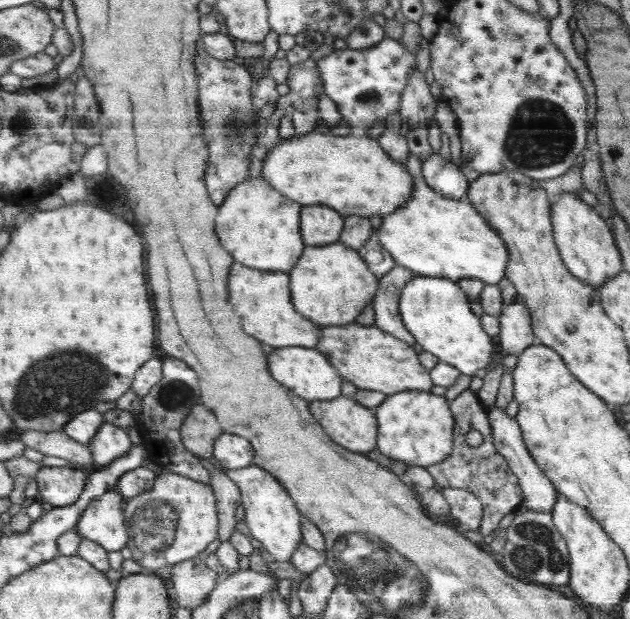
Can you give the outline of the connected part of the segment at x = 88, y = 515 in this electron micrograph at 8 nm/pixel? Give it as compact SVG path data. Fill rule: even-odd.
M119 490L107 492L90 504L76 530L108 551L122 551L131 541L126 523L127 504L128 499Z

